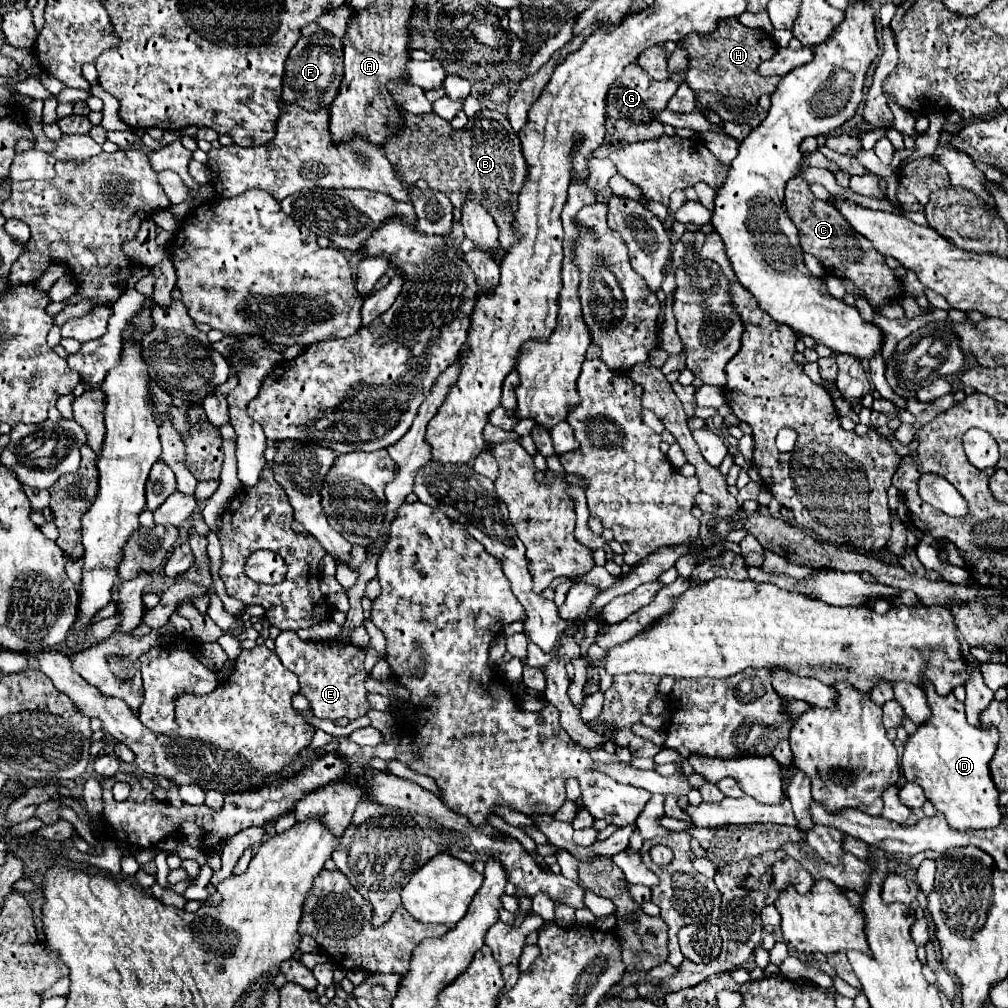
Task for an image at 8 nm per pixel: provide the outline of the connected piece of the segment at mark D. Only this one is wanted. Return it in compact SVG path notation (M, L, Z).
M921 677L921 689L931 707L931 719L919 725L905 741L901 757L905 779L923 787L927 799L933 801L937 811L945 813L951 827L959 831L997 827L1001 821L1001 807L997 799L999 791L993 787L989 761L995 755L999 733L969 725L963 703L959 703L953 693L945 697L937 695L933 683L925 677Z

